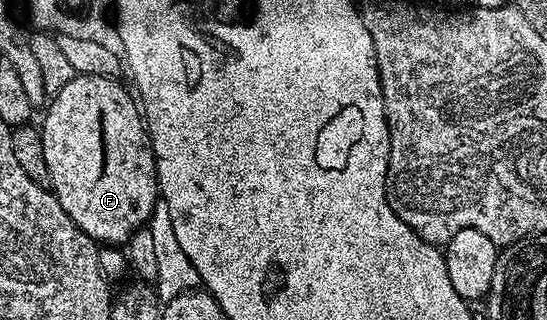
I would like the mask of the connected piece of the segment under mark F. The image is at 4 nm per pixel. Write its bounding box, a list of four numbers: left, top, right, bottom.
[40,74,159,245]

